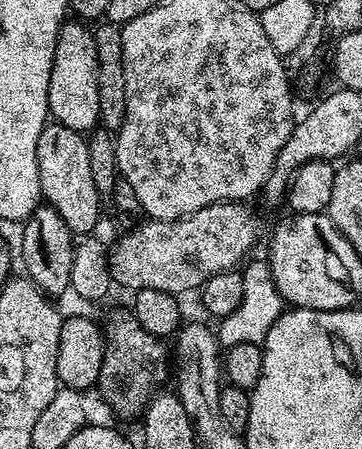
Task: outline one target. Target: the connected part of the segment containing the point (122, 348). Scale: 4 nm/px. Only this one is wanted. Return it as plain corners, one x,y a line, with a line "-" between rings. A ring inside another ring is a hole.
132,310
113,311
109,320
104,320
105,352
103,369
97,378
97,387
105,403
117,415
133,419
149,406
154,395
162,390
165,378
171,375
171,351
164,347
156,335
147,333
133,316

